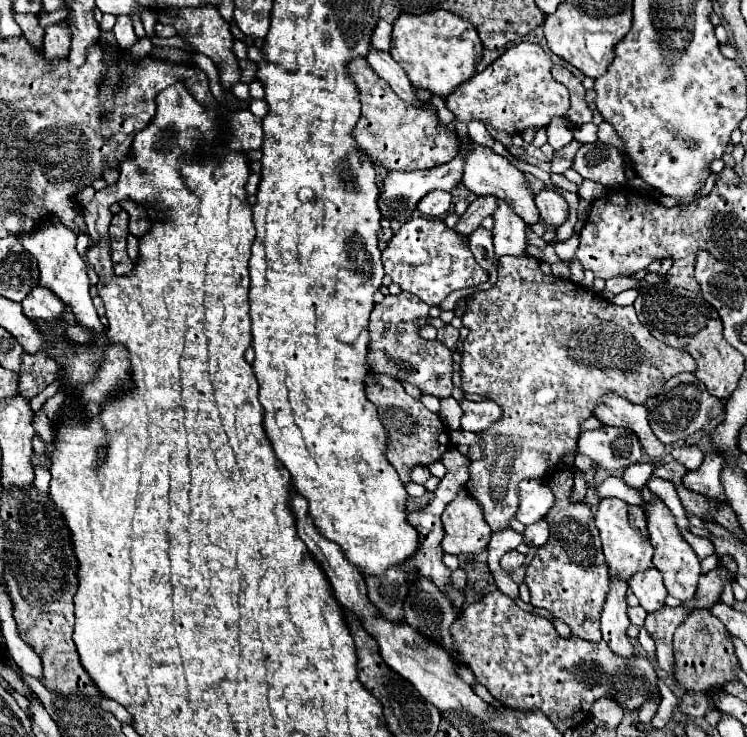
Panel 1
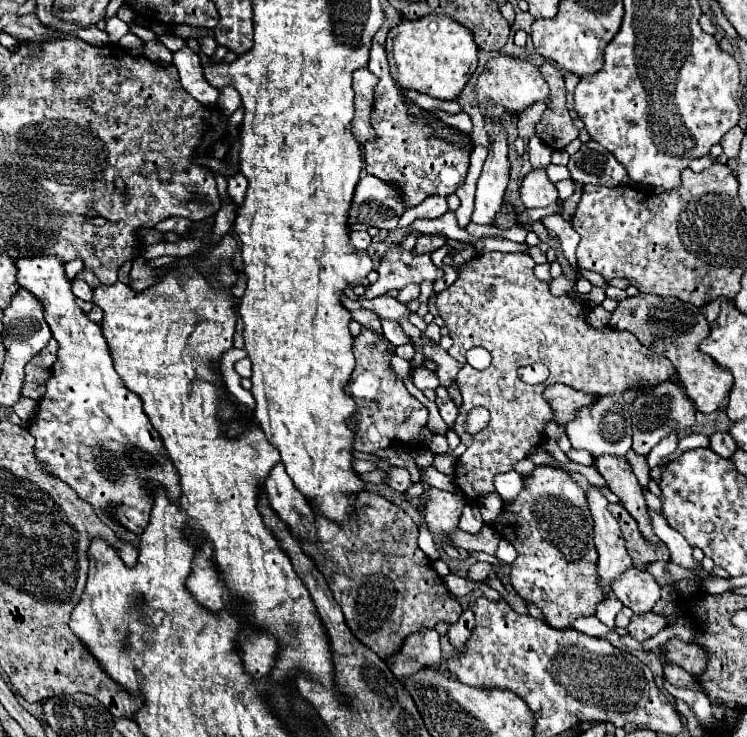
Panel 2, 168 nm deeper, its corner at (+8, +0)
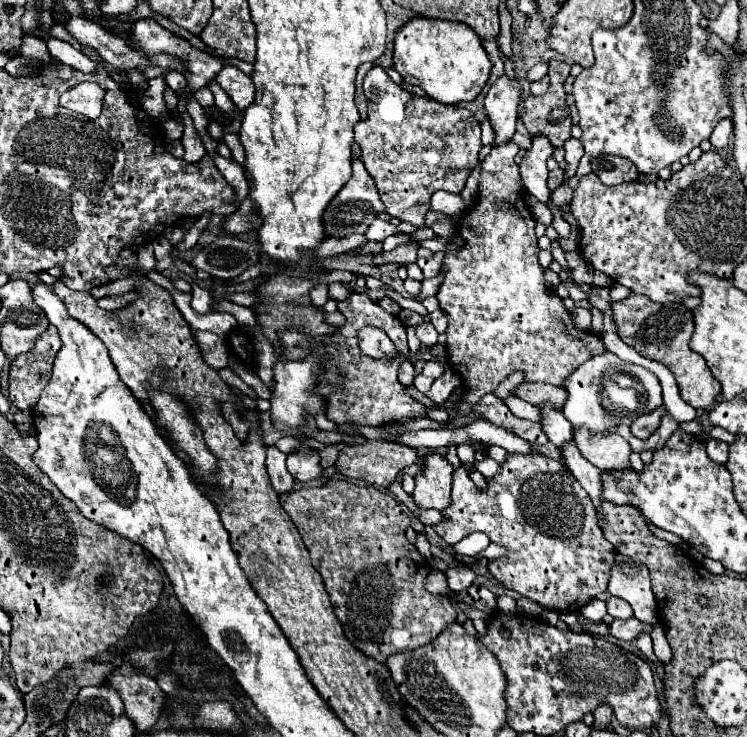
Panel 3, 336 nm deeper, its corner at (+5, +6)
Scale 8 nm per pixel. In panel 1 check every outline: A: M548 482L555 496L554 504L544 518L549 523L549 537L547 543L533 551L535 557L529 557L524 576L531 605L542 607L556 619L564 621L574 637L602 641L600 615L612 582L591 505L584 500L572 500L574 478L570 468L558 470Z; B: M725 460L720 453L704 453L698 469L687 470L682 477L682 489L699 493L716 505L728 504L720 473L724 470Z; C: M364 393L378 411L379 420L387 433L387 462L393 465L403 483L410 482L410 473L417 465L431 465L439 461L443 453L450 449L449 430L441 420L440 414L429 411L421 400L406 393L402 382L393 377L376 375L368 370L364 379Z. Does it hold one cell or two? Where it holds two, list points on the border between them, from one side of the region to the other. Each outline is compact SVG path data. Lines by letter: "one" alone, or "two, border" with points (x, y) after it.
A: one
B: one
C: one

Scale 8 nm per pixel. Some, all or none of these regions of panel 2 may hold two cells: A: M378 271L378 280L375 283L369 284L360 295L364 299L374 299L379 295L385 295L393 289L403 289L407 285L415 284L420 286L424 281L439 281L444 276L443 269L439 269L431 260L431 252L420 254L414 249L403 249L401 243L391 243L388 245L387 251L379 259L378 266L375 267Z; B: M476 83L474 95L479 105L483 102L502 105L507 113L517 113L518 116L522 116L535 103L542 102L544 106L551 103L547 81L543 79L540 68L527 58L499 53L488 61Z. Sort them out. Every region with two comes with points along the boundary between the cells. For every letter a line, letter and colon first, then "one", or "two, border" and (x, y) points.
A: one
B: one

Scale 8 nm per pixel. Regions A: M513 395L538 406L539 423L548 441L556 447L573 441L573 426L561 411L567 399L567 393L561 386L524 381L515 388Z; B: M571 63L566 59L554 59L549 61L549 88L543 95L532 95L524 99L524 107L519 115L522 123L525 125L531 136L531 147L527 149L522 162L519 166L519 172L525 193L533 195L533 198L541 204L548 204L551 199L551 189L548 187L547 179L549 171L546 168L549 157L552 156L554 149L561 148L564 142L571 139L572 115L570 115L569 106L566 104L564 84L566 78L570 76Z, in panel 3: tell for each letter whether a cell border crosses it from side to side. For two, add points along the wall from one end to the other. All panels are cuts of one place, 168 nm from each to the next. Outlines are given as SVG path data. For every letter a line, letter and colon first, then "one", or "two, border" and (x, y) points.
A: two, border (536, 405), (539, 402), (550, 401), (560, 410)
B: two, border (531, 136), (541, 133), (555, 147)

